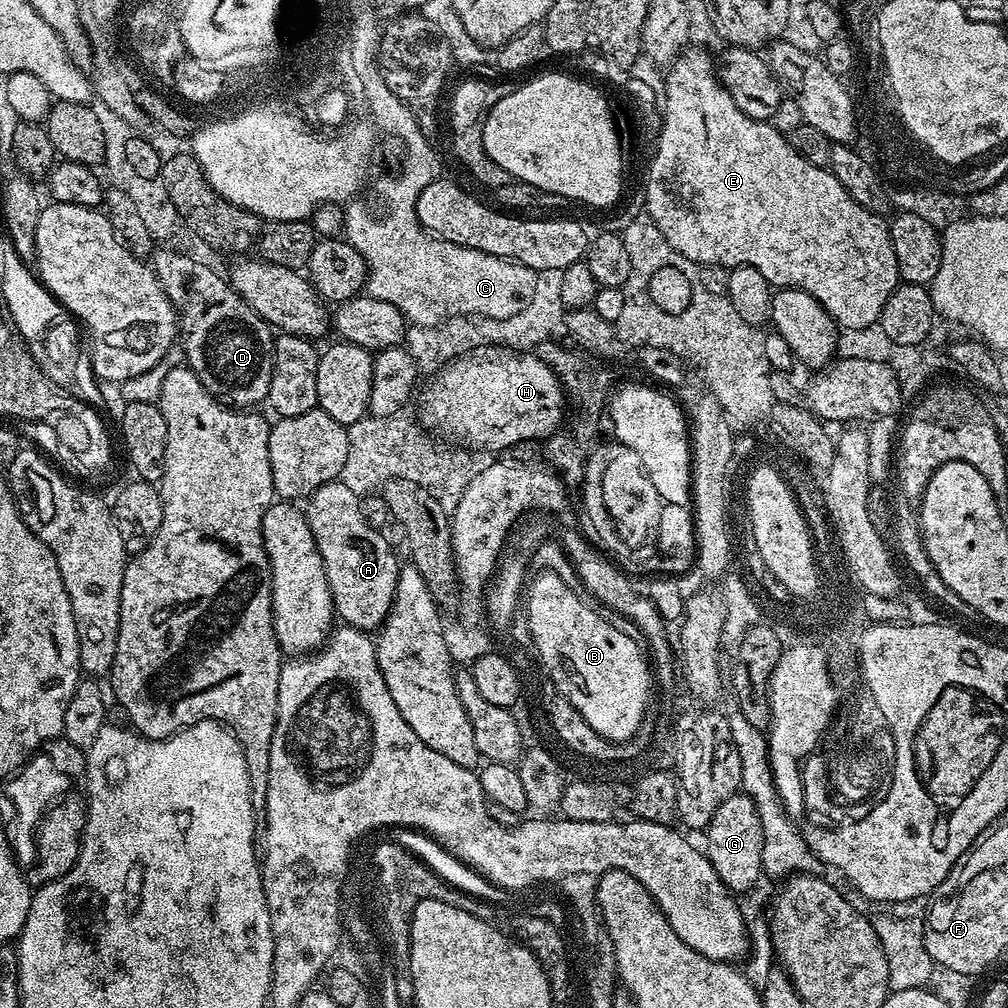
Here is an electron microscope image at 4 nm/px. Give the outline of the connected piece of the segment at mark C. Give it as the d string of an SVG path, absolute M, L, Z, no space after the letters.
M400 184L400 192L392 196L391 210L385 211L382 216L356 203L347 205L349 208L344 216L342 236L350 246L354 246L354 250L358 250L358 254L362 254L364 265L368 267L367 295L382 302L390 302L390 306L398 306L409 325L433 327L451 316L466 315L505 320L518 314L518 310L527 307L530 298L534 298L537 272L533 268L522 266L515 260L504 260L500 256L486 254L482 250L458 246L424 231L416 217L416 184Z

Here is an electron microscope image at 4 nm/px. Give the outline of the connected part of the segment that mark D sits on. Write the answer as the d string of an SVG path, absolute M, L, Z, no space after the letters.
M160 247L153 251L150 264L168 301L178 310L178 340L181 345L184 343L182 356L198 382L229 408L248 410L259 400L267 401L274 343L270 325L210 265L184 252Z

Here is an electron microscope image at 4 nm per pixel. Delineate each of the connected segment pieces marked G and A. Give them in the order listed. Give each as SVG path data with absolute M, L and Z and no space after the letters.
M743 794L726 798L726 802L722 802L718 810L714 810L714 818L710 818L706 835L708 835L708 848L706 847L708 861L714 866L718 878L722 878L729 892L741 894L740 892L746 891L747 888L754 887L756 879L761 879L762 876L762 842L764 839L762 838L762 822L758 818L758 810L751 798Z
M340 479L332 480L329 484L323 484L313 496L307 497L306 515L310 530L314 534L314 542L318 546L318 554L322 554L335 615L339 619L341 616L344 619L341 621L347 627L372 634L384 623L388 611L392 609L392 599L401 565L396 564L396 556L392 553L387 538L364 517L360 502L362 502L361 497L344 486Z

